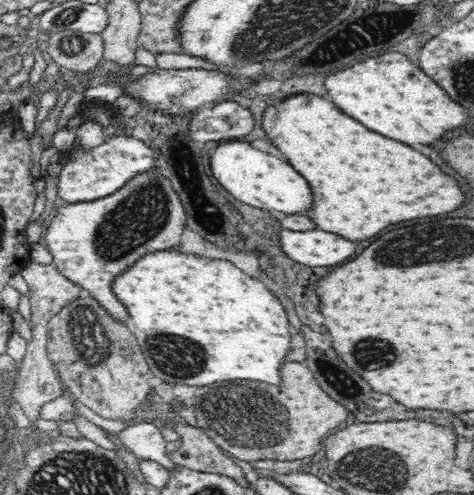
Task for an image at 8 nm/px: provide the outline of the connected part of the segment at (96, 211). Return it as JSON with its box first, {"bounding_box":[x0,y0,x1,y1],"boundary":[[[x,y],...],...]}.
{"bounding_box":[44,168,186,325],"boundary":[[[154,168],[134,176],[132,180],[128,180],[122,188],[110,196],[90,202],[68,203],[60,207],[58,214],[52,218],[46,229],[44,240],[48,243],[48,250],[52,254],[53,265],[60,270],[62,276],[98,301],[104,310],[120,324],[128,325],[130,316],[126,307],[116,299],[116,294],[111,287],[112,282],[145,254],[156,252],[156,250],[176,248],[180,242],[180,236],[184,232],[184,226],[186,226],[186,214],[180,203],[180,197],[172,189],[170,180]]]}

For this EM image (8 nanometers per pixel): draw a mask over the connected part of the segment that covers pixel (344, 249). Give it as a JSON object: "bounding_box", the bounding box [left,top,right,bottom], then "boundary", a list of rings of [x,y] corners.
{"bounding_box":[279,228,356,266],"boundary":[[[283,228],[279,240],[285,256],[306,266],[336,266],[350,260],[356,252],[350,240],[320,229],[298,232]]]}

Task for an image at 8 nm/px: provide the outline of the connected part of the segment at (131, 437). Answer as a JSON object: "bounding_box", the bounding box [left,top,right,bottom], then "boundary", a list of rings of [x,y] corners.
{"bounding_box":[118,423,178,472],"boundary":[[[137,423],[127,426],[118,432],[118,442],[133,452],[138,459],[154,460],[168,472],[173,471],[178,464],[172,462],[165,452],[166,441],[162,437],[161,430],[154,423]]]}

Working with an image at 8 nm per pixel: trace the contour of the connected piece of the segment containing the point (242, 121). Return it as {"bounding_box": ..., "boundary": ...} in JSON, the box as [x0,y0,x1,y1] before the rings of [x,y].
{"bounding_box":[188,98,254,142],"boundary":[[[230,98],[196,109],[191,120],[188,134],[196,142],[238,138],[254,128],[254,116],[250,109]]]}

